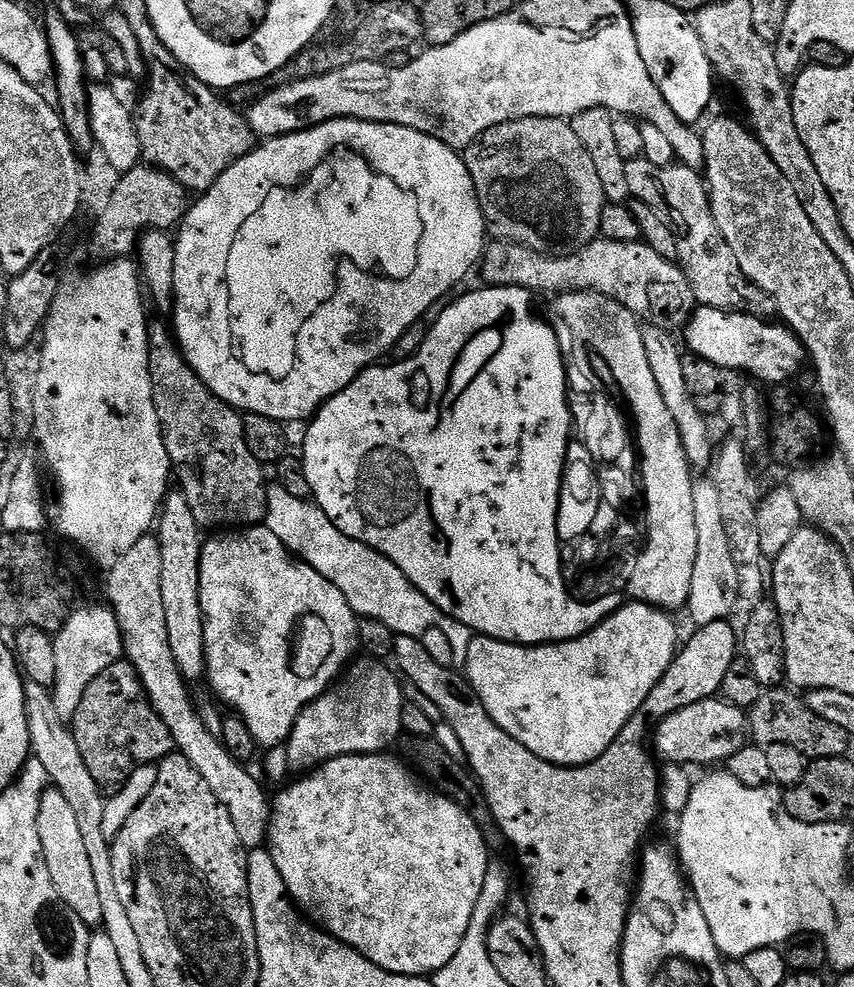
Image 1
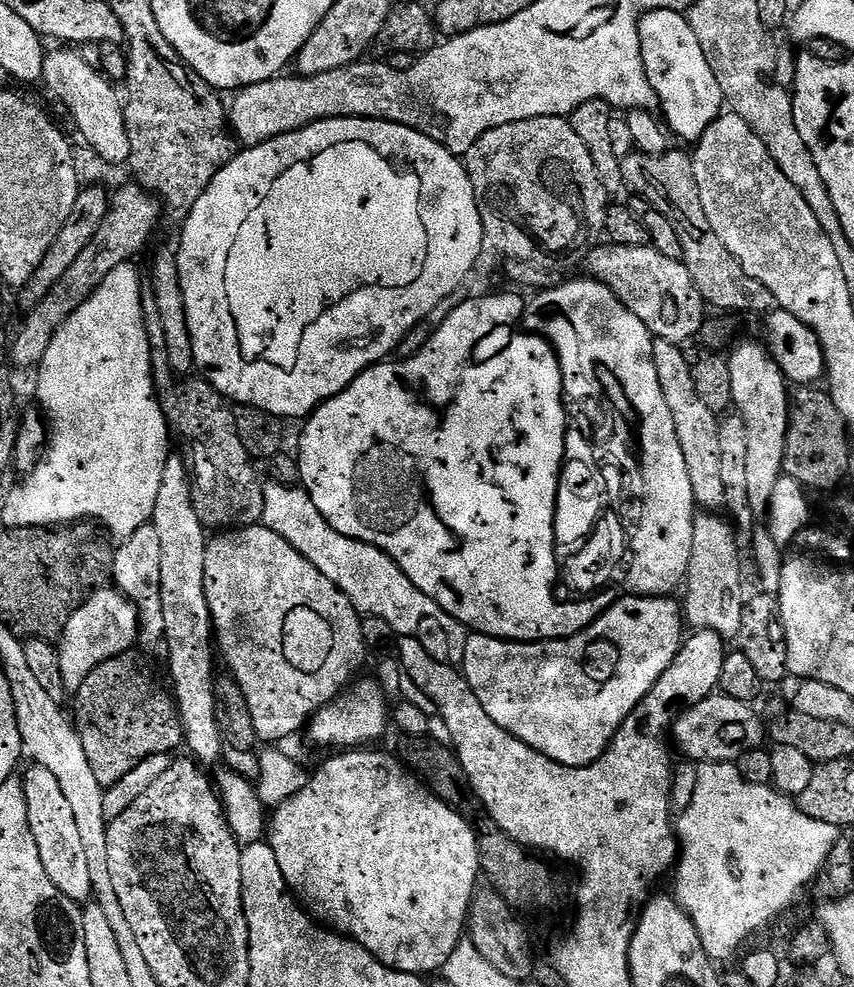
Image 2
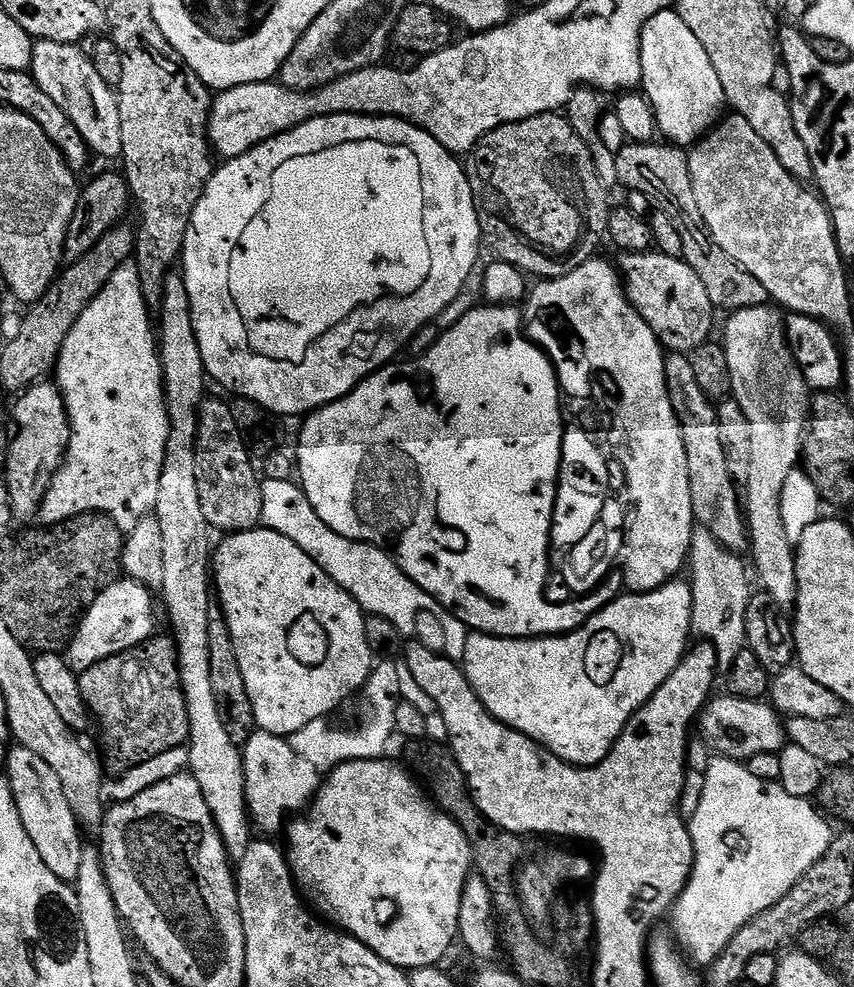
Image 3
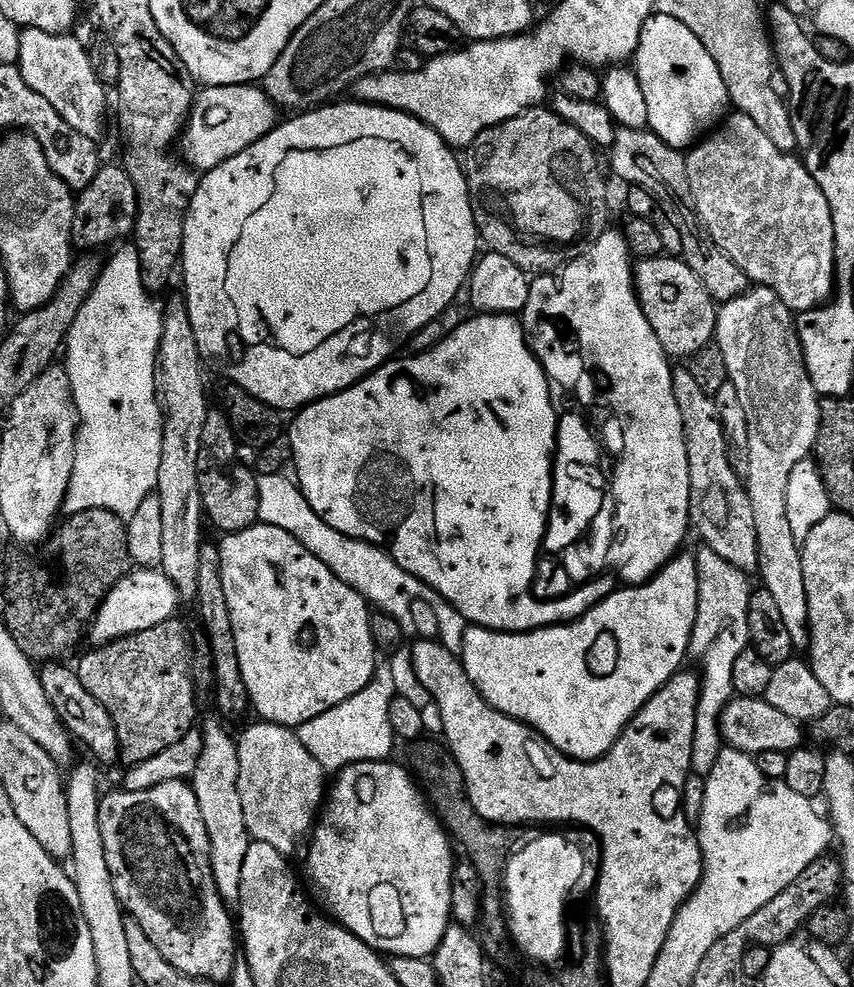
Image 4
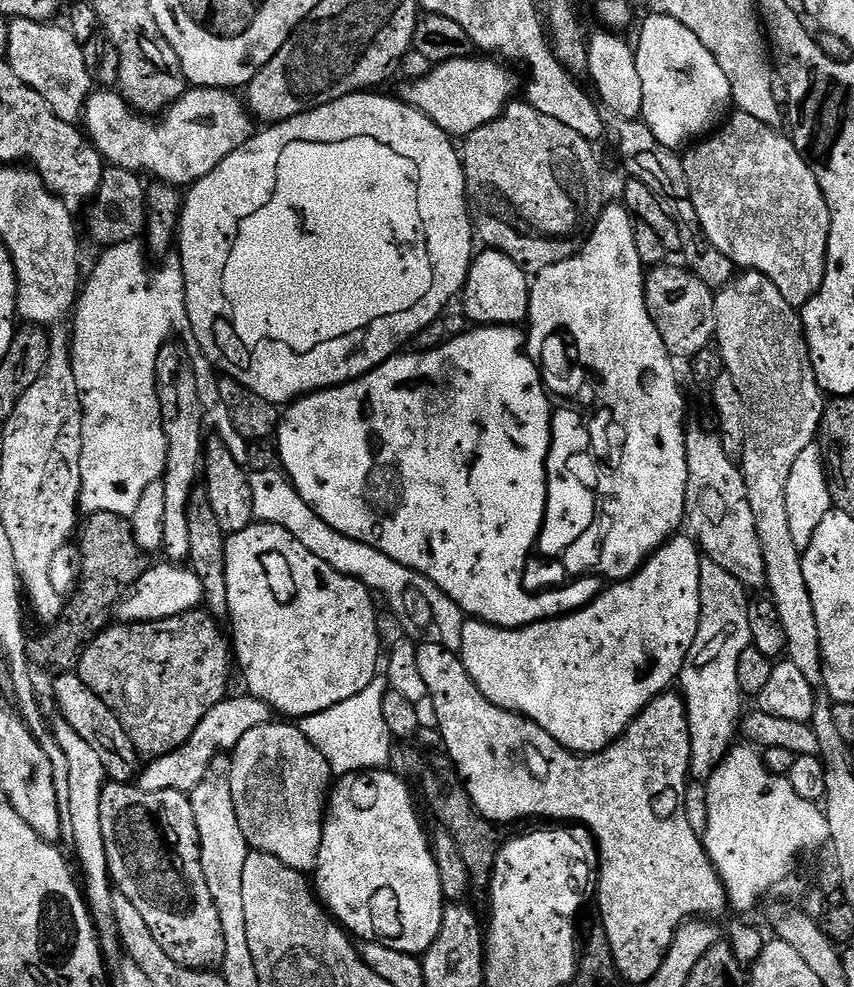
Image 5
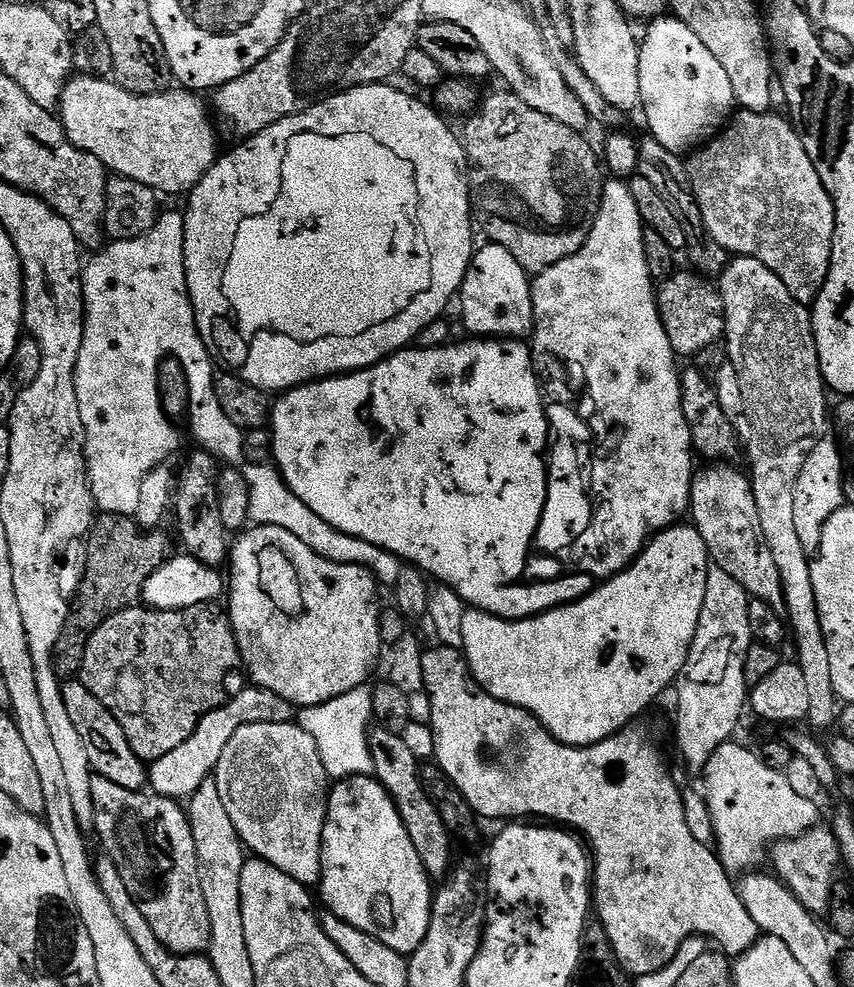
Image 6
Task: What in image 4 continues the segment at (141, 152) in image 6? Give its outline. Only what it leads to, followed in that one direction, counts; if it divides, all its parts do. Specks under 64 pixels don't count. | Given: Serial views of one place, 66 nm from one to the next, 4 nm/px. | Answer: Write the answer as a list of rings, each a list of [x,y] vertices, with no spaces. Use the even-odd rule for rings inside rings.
[[[235,84],[234,86],[205,87],[195,97],[188,123],[184,125],[182,145],[183,159],[197,173],[203,174],[222,166],[230,158],[242,154],[254,142],[266,138],[278,123],[278,109],[263,87],[256,84]]]

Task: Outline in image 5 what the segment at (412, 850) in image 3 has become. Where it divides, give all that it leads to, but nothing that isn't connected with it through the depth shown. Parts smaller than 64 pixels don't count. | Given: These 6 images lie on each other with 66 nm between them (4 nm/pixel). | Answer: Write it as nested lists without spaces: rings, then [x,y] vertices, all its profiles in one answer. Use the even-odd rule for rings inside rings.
[[[390,771],[354,772],[335,781],[324,814],[314,891],[332,919],[357,941],[390,946],[390,950],[419,957],[438,938],[438,930],[442,930],[446,901],[442,878],[438,878],[438,862],[434,862],[430,832],[424,829],[416,809],[417,797],[414,792],[412,797],[411,790]]]

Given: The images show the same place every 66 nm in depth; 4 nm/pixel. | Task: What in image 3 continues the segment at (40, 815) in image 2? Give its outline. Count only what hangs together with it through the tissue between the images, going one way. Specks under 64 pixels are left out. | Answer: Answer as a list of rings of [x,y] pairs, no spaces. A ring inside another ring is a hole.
[[[19,746],[9,751],[6,767],[8,767],[6,779],[16,796],[22,826],[26,826],[26,834],[30,834],[30,842],[38,846],[38,854],[42,854],[42,862],[46,862],[46,867],[58,879],[76,881],[78,870],[82,867],[82,854],[86,844],[85,841],[80,841],[82,825],[76,819],[74,810],[70,810],[70,802],[66,802],[66,794],[62,790],[62,782],[58,782],[58,774],[50,770],[46,758],[38,758],[34,750],[26,750]]]

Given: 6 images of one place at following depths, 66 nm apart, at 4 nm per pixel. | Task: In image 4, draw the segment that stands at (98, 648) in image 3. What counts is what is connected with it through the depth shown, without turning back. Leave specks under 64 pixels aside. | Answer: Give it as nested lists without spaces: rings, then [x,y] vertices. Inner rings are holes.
[[[153,568],[129,571],[110,590],[110,594],[102,602],[90,629],[90,640],[93,645],[109,644],[127,636],[138,634],[142,630],[150,630],[162,622],[173,619],[177,615],[176,607],[182,603],[180,591],[170,582],[163,571]]]

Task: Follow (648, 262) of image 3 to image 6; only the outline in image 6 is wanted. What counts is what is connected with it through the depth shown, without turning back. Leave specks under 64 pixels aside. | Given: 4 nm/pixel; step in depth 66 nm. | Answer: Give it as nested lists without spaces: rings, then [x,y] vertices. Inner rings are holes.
[[[673,271],[672,275],[663,281],[664,285],[659,285],[656,294],[656,308],[660,312],[662,326],[666,330],[666,338],[670,338],[670,346],[677,357],[695,357],[697,352],[701,352],[706,346],[717,343],[724,334],[724,303],[720,300],[720,293],[715,287],[712,288],[705,277],[695,271],[688,272]]]

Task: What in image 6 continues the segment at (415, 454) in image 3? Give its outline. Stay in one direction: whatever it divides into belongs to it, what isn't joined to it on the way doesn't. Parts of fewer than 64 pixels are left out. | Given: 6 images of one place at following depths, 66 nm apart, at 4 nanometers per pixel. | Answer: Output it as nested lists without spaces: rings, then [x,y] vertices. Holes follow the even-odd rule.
[[[468,338],[465,344],[449,343],[443,348],[417,348],[409,346],[399,352],[389,356],[387,360],[381,360],[372,368],[364,368],[361,372],[349,372],[342,376],[329,376],[327,380],[314,380],[311,384],[299,384],[296,388],[290,389],[279,397],[280,400],[271,405],[270,408],[270,439],[271,439],[271,459],[275,467],[282,475],[288,488],[297,495],[298,498],[322,518],[334,530],[342,530],[342,534],[350,534],[354,538],[362,538],[362,542],[370,542],[370,546],[378,546],[390,554],[394,554],[401,562],[407,562],[415,566],[421,572],[427,574],[433,581],[439,582],[443,587],[453,588],[457,594],[463,598],[465,605],[471,606],[477,612],[488,612],[492,616],[497,616],[503,620],[529,620],[532,616],[541,616],[544,612],[551,612],[553,608],[562,608],[566,604],[573,604],[575,600],[581,600],[584,596],[592,593],[594,587],[593,577],[581,576],[579,574],[566,578],[568,584],[556,584],[540,588],[519,587],[516,585],[520,571],[518,566],[524,560],[526,550],[533,547],[535,532],[538,530],[539,520],[543,518],[544,503],[547,500],[548,470],[546,467],[546,449],[549,447],[549,426],[545,412],[546,397],[542,391],[540,377],[536,374],[536,365],[532,363],[532,350],[527,343],[516,338]]]

